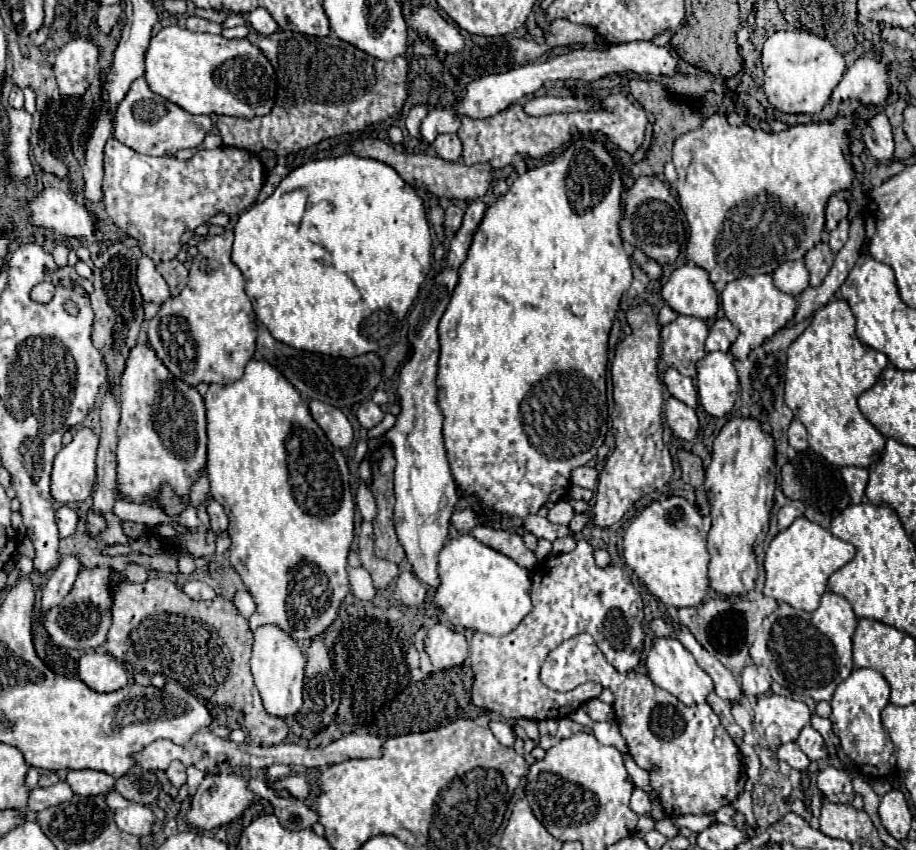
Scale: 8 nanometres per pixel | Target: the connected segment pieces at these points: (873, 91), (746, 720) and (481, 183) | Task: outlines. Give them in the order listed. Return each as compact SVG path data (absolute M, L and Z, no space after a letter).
M864 55L854 61L844 73L844 79L832 93L832 101L854 99L862 107L876 107L888 99L892 91L890 71L874 55Z
M736 701L736 703L730 703L730 711L732 711L734 721L736 721L746 733L750 733L750 731L752 731L752 715L750 715L750 711L748 711L744 705L740 705L738 701Z
M364 137L364 139L356 141L352 145L352 153L356 157L368 157L368 159L382 161L382 163L390 165L410 187L424 189L428 193L434 193L436 197L446 197L452 201L478 199L482 195L486 195L486 191L492 185L492 167L488 167L486 163L476 165L476 167L466 167L462 163L444 163L444 159L440 159L438 156L400 152L390 143L384 143L380 139L372 139L372 137Z

